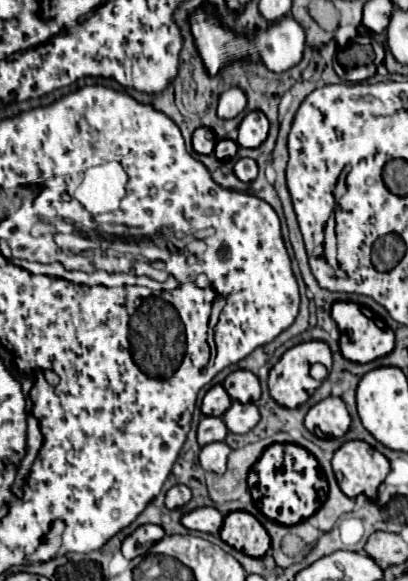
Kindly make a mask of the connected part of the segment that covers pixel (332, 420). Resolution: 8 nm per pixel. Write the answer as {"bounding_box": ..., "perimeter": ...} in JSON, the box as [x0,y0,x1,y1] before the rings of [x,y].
{"bounding_box":[304,396,350,438],"perimeter":[[[328,396],[308,410],[304,424],[312,434],[318,434],[320,430],[324,436],[334,438],[346,434],[346,430],[350,428],[350,414],[342,398]]]}

